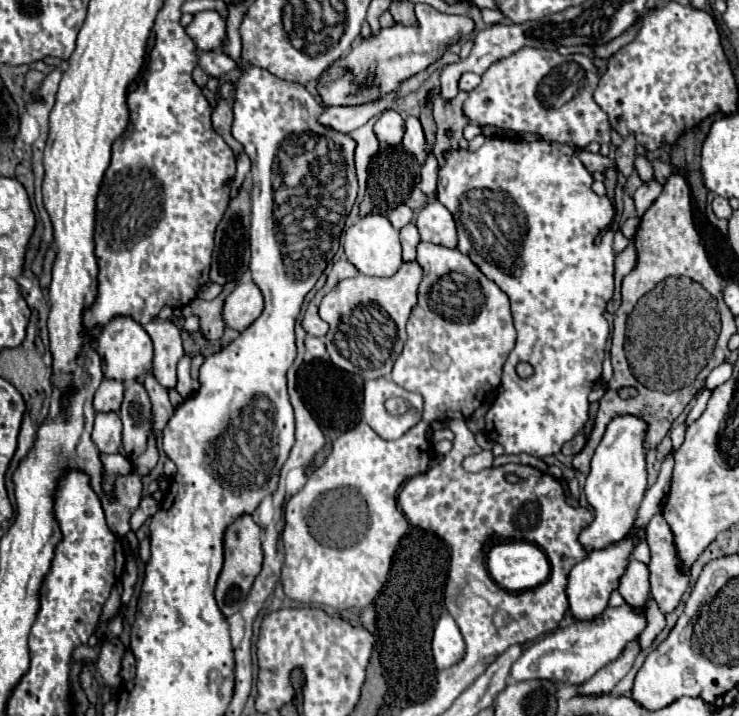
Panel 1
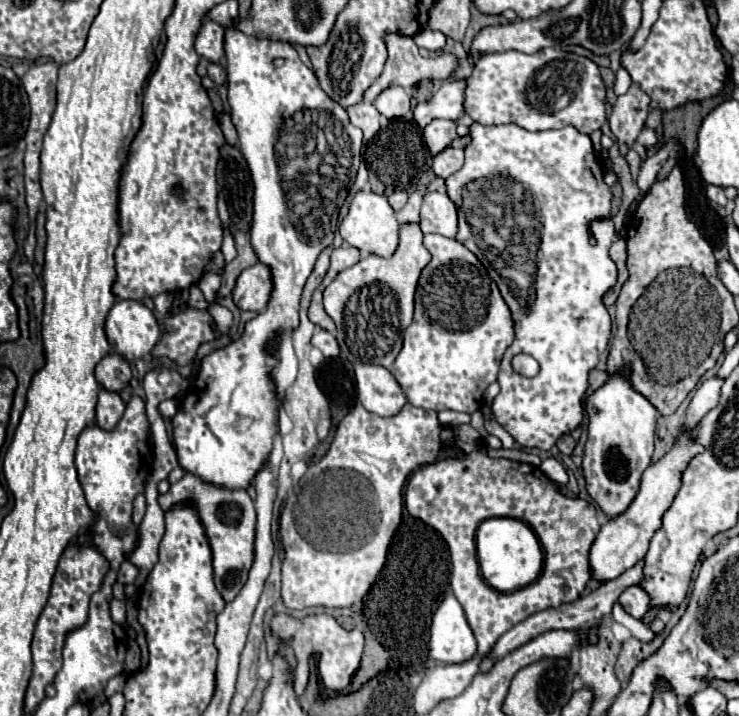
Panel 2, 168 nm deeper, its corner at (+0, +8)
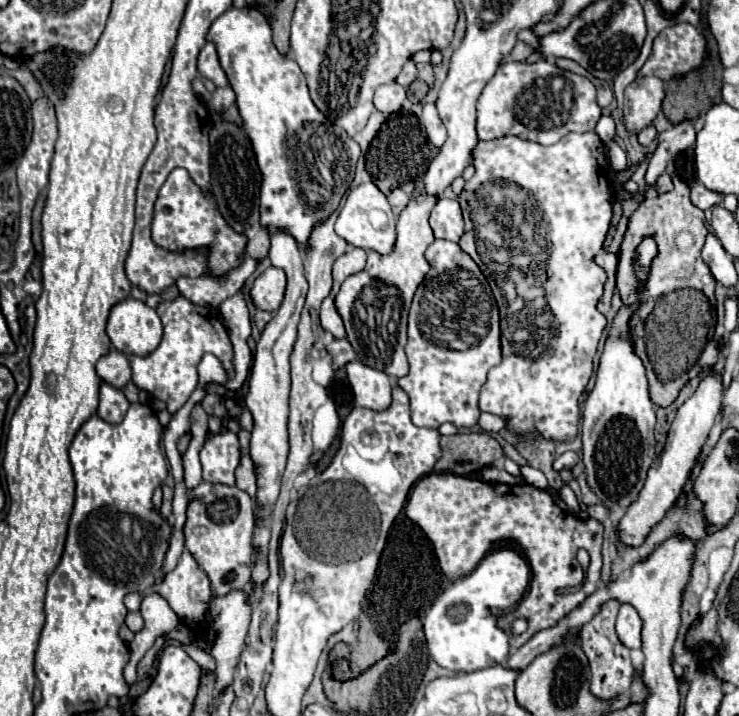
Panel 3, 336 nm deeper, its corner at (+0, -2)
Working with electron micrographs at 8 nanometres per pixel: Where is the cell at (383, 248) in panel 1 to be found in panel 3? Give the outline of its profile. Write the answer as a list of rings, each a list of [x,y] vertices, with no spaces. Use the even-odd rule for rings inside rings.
[[[364,182],[350,190],[344,208],[340,210],[340,216],[336,220],[336,232],[352,246],[376,250],[380,254],[392,252],[396,240],[396,216],[392,214],[386,196],[378,190],[374,182]]]

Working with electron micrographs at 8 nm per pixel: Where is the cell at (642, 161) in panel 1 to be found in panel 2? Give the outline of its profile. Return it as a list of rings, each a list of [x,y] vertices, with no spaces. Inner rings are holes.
[[[644,128],[642,132],[640,132],[640,136],[638,136],[638,142],[646,148],[646,150],[652,150],[654,146],[656,146],[656,134],[654,134],[654,130],[650,130],[650,128]]]

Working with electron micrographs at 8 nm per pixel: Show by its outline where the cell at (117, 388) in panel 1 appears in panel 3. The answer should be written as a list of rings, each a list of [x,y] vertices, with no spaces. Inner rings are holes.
[[[110,348],[110,352],[98,360],[96,372],[104,382],[116,388],[124,388],[124,384],[130,380],[130,362],[126,354],[116,348]]]

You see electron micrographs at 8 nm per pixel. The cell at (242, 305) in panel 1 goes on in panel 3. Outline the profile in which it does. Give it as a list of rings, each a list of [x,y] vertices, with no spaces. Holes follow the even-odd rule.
[[[270,266],[266,272],[262,272],[256,282],[250,288],[250,296],[258,310],[270,310],[276,312],[282,304],[286,290],[286,274],[282,268]]]

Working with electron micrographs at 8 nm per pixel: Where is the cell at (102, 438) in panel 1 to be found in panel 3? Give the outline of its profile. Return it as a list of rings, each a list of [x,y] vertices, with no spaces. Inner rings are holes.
[[[102,382],[100,386],[100,404],[98,404],[98,416],[110,424],[122,422],[130,402],[126,400],[124,392],[120,388],[110,386],[108,382]]]

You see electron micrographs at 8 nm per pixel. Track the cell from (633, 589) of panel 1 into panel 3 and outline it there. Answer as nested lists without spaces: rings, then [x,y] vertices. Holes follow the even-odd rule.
[[[622,604],[616,620],[616,634],[626,648],[640,648],[642,618],[630,604]]]

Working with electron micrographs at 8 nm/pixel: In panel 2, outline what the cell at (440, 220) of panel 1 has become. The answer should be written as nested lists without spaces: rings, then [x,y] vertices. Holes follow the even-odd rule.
[[[428,192],[420,210],[420,228],[424,234],[442,234],[454,238],[458,232],[456,206],[444,192]]]

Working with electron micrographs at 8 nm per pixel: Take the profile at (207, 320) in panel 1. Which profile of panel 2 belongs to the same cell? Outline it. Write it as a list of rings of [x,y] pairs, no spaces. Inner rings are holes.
[[[224,144],[222,146],[222,158],[218,162],[218,186],[220,190],[226,194],[226,204],[228,204],[228,210],[230,210],[230,226],[232,226],[232,236],[234,236],[234,242],[236,242],[236,250],[238,250],[238,256],[226,264],[224,268],[224,274],[222,274],[222,286],[220,290],[216,292],[216,300],[222,300],[226,296],[230,296],[232,288],[234,288],[234,282],[238,278],[238,274],[244,270],[244,268],[250,268],[258,262],[252,246],[250,246],[250,222],[252,222],[252,178],[250,178],[250,170],[246,166],[246,160],[242,158],[240,150],[238,148],[232,148],[230,144]]]

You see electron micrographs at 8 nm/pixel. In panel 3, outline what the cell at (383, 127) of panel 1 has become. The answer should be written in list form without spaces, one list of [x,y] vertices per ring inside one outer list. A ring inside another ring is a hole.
[[[390,82],[390,84],[382,84],[376,90],[374,96],[374,106],[382,112],[382,114],[394,114],[402,108],[402,102],[406,100],[406,88],[400,86],[398,82]]]

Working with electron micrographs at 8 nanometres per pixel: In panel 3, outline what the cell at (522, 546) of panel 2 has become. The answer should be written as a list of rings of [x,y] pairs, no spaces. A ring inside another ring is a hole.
[[[500,546],[480,560],[466,576],[452,580],[434,600],[426,618],[424,634],[430,656],[454,672],[476,672],[504,664],[510,654],[510,628],[500,628],[498,618],[518,606],[530,584],[530,568],[518,550]]]

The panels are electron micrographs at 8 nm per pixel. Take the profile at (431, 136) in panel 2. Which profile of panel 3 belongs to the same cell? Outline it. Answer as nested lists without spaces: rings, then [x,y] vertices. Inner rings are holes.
[[[434,102],[424,104],[419,123],[426,130],[428,141],[434,144],[436,148],[440,148],[446,140],[446,128],[444,128],[440,116],[438,116],[438,110],[436,110]]]

